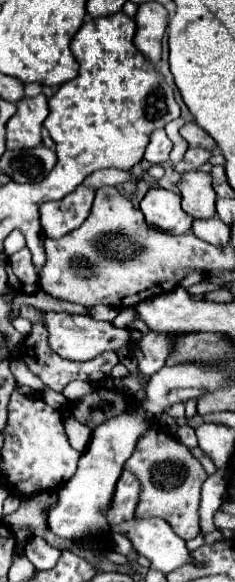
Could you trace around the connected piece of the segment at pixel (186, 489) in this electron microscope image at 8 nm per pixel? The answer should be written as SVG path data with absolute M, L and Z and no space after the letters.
M160 423L150 425L144 437L140 437L140 443L136 443L132 457L126 461L126 469L132 471L142 483L136 519L160 517L168 521L170 527L186 541L194 539L200 533L200 487L206 481L208 473L186 445L182 445L176 437L166 433Z

